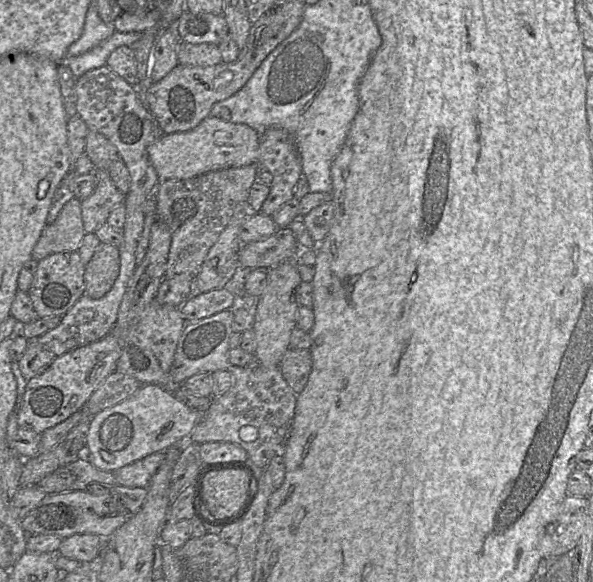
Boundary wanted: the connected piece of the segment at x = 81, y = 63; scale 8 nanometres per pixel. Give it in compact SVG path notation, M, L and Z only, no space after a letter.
M114 30L113 34L97 46L80 54L77 57L65 57L62 63L67 66L73 76L77 79L84 73L106 65L110 53L120 46L131 47L142 33L138 32L119 32Z

